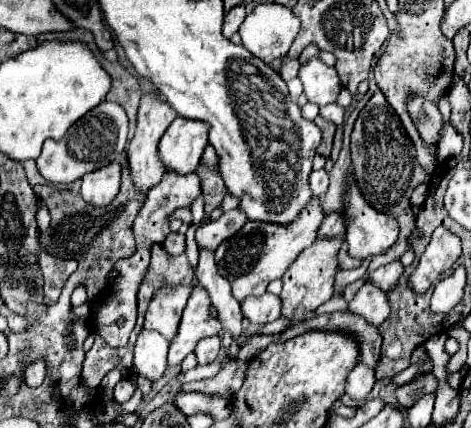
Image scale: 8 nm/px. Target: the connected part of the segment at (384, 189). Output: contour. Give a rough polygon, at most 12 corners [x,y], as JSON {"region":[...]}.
{"region":[[380,89],[352,131],[364,199],[400,225],[398,241],[344,289],[350,303],[410,247],[410,193],[426,183],[416,149]]}

